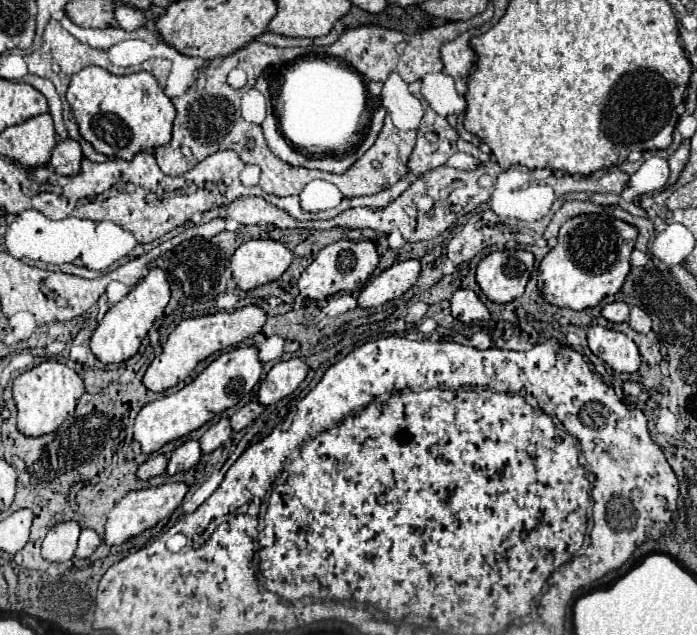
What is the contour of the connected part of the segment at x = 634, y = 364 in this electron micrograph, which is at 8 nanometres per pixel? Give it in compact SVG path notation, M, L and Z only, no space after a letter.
M592 325L588 329L588 347L596 357L604 359L614 371L636 373L640 367L638 347L624 333Z

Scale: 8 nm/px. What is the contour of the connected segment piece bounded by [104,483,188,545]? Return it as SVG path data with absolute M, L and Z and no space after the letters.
M166 483L160 487L152 487L152 489L140 489L140 491L130 491L126 497L122 497L114 509L108 513L108 521L106 521L106 533L104 533L104 543L106 545L120 545L140 533L144 533L146 529L154 527L160 519L170 517L176 507L182 503L184 495L186 495L188 487L184 483Z

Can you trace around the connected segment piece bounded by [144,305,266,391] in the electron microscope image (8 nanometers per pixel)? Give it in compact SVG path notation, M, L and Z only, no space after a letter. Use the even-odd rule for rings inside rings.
M248 305L248 307L236 309L232 313L224 311L224 313L202 315L202 317L180 321L178 327L170 333L162 353L146 369L144 385L150 391L166 391L166 389L174 387L176 383L188 379L200 361L208 359L210 355L214 355L222 349L228 349L228 347L234 347L238 343L252 339L262 329L264 323L266 323L266 313L256 305Z

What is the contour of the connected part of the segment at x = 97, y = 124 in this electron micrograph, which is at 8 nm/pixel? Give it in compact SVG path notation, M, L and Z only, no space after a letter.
M84 67L72 77L66 101L76 117L80 135L102 155L132 161L140 151L170 143L176 109L152 73L140 71L118 77L102 67Z

